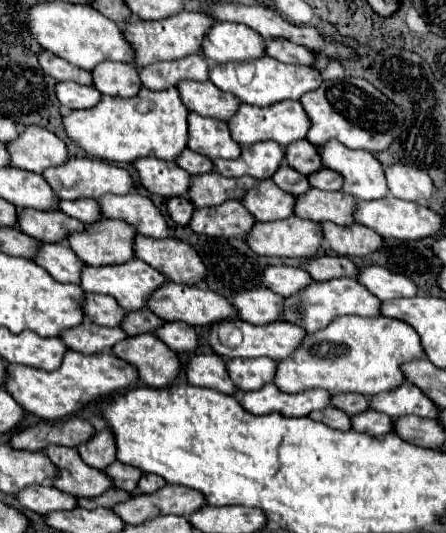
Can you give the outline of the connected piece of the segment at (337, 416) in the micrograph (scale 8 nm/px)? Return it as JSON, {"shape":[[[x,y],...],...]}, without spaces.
{"shape":[[[332,405],[326,407],[324,411],[314,411],[308,417],[314,419],[314,421],[320,421],[324,425],[332,425],[334,429],[340,429],[340,431],[348,431],[350,429],[350,417],[344,415],[344,411],[332,407]]]}

